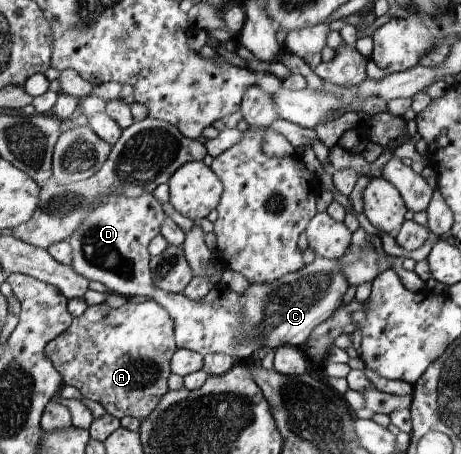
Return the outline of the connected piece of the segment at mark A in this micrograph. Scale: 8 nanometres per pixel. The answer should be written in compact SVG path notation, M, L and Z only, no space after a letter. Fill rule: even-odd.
M151 299L145 301L145 303L132 303L128 301L118 309L109 307L105 302L102 305L89 306L83 315L73 318L73 324L66 332L46 346L46 355L53 365L57 367L58 373L62 375L64 386L73 386L77 388L83 395L83 398L101 404L101 406L105 408L107 414L111 414L113 417L121 419L125 416L131 416L143 422L151 416L151 413L154 412L156 408L158 408L162 398L169 392L168 378L173 374L173 371L170 369L170 362L173 360L174 354L178 352L178 349L173 316L169 311L165 310L161 305L158 305L157 302Z

